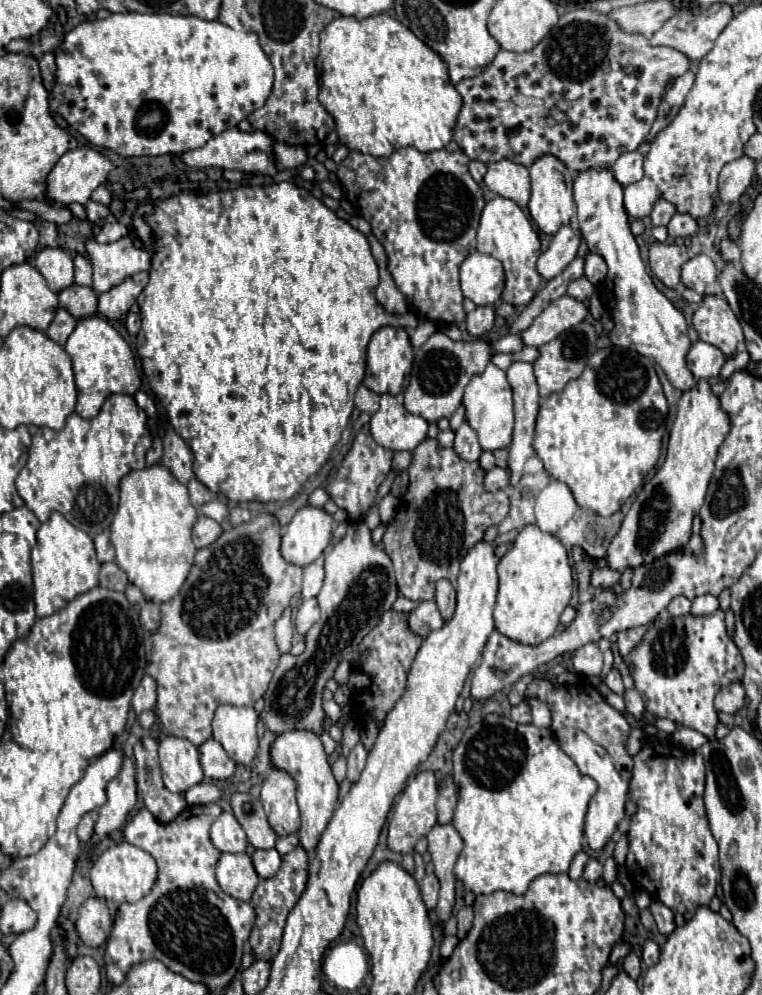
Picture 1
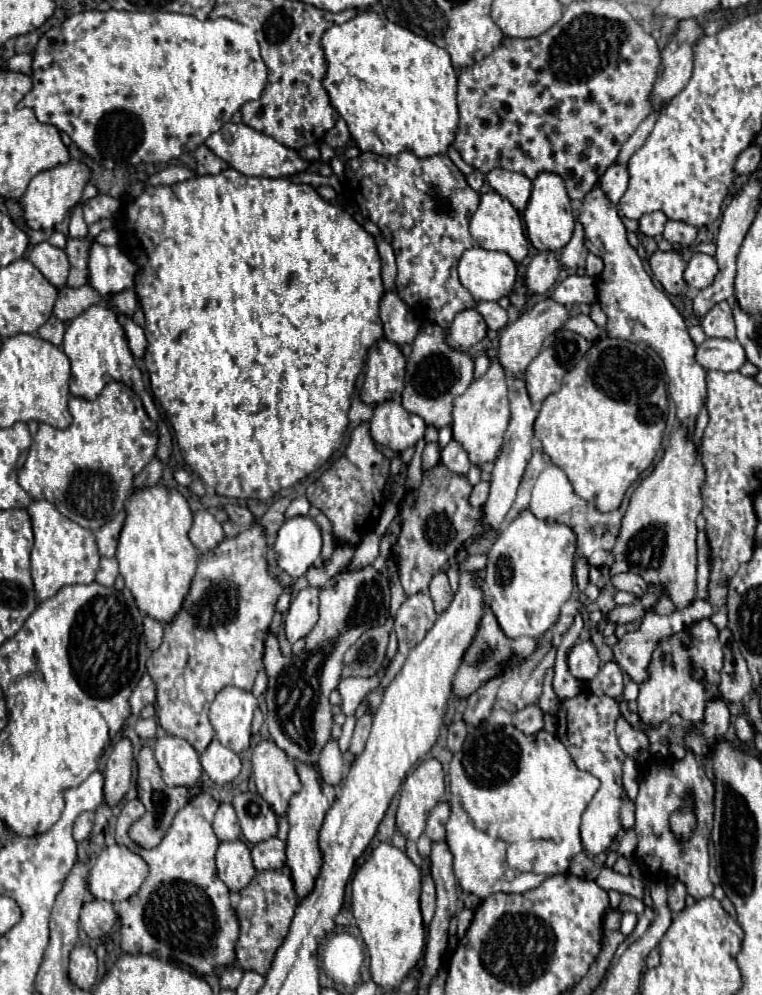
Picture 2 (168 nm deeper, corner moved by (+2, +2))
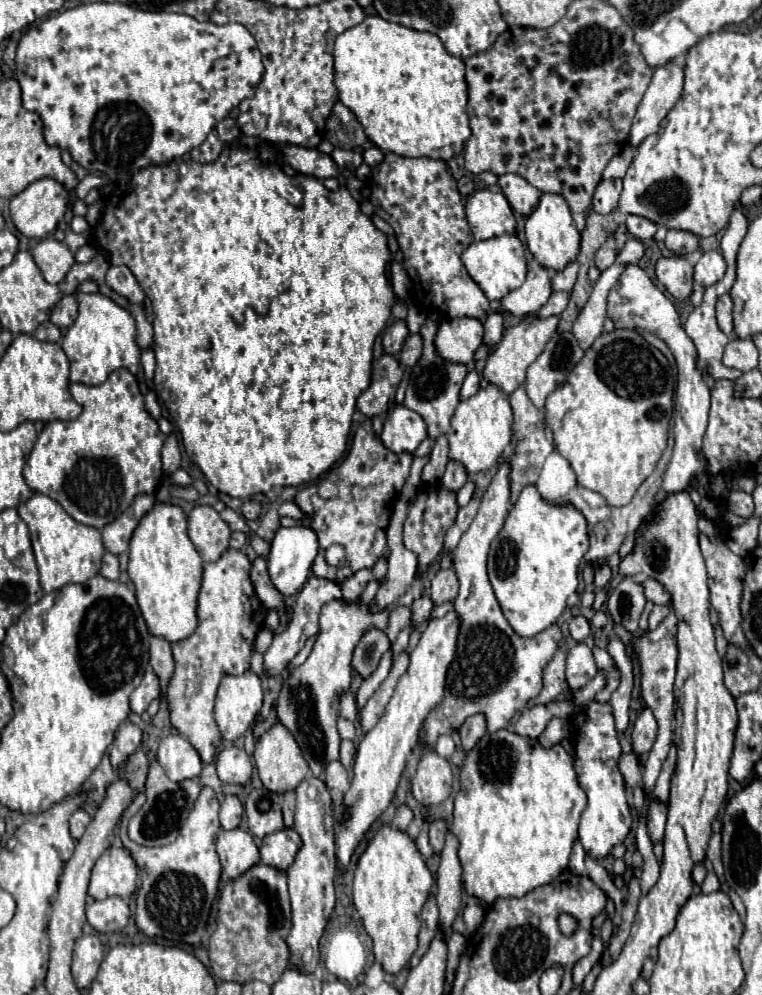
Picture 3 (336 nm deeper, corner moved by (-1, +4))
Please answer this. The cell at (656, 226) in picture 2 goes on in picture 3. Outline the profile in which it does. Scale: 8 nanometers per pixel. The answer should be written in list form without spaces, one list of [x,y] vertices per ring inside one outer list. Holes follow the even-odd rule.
[[[628,216],[626,218],[626,228],[628,232],[638,238],[638,240],[646,240],[646,238],[652,238],[654,232],[656,232],[656,224],[646,220],[646,218],[640,218],[640,216]]]

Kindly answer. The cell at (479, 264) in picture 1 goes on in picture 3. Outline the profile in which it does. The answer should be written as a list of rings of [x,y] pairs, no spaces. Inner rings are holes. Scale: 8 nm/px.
[[[502,234],[500,238],[490,238],[482,242],[472,242],[464,254],[462,262],[472,276],[472,280],[480,286],[480,290],[486,294],[488,300],[500,300],[504,298],[510,290],[516,290],[522,286],[526,278],[526,256],[524,256],[524,246],[518,240],[516,234]]]

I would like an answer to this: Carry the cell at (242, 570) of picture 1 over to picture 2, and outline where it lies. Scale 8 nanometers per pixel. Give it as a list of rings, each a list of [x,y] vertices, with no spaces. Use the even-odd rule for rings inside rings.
[[[253,524],[237,536],[225,538],[217,548],[199,556],[199,566],[189,594],[185,596],[177,616],[163,624],[163,644],[147,660],[147,672],[153,676],[157,686],[157,720],[165,732],[187,740],[197,752],[203,752],[209,746],[213,740],[213,726],[207,718],[209,706],[225,686],[237,686],[247,692],[253,688],[257,674],[263,670],[265,638],[269,634],[277,598],[283,590],[285,586],[281,580],[269,572],[267,542],[261,524]]]

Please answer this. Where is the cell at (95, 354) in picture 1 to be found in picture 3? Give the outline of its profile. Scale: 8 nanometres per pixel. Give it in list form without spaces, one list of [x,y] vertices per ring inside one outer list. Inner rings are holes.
[[[76,292],[74,296],[78,302],[78,318],[62,338],[62,350],[70,360],[70,382],[98,386],[118,368],[128,368],[136,374],[140,368],[140,348],[136,344],[136,322],[132,314],[102,292]]]

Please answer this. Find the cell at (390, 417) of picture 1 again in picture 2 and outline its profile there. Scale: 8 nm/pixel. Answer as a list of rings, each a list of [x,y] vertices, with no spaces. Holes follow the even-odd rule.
[[[385,400],[375,406],[371,418],[371,438],[395,452],[403,452],[417,444],[425,434],[425,422],[417,414],[409,414],[399,400]]]

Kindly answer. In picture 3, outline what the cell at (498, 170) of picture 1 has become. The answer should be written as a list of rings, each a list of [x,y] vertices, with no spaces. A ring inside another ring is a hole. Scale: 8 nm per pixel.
[[[504,174],[498,178],[498,186],[502,188],[506,200],[514,208],[514,212],[520,212],[522,216],[530,216],[534,208],[538,206],[538,200],[542,192],[528,184],[522,176],[518,174]]]

